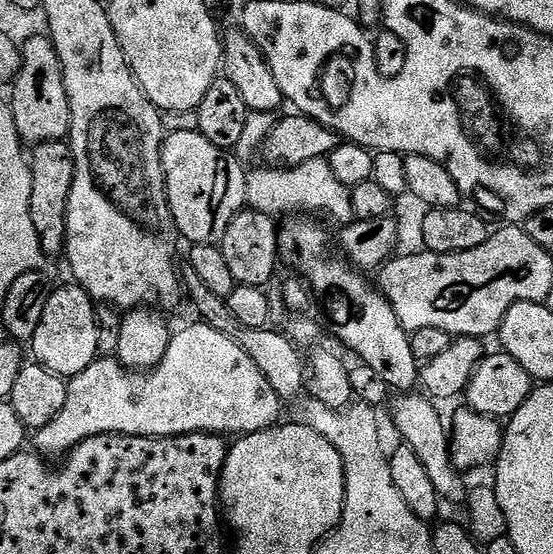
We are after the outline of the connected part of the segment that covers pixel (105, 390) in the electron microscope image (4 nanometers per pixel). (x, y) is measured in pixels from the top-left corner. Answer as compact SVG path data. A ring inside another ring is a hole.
M194 321L194 326L186 330L176 331L171 344L167 348L167 356L159 360L157 367L148 372L129 370L121 365L116 357L98 357L86 370L68 379L67 404L63 404L63 412L47 424L47 428L36 431L36 453L46 459L60 459L68 455L81 442L100 434L130 434L140 438L175 438L178 434L220 434L222 436L240 436L267 430L278 421L283 400L267 384L267 376L259 372L255 360L231 340L231 336L223 336L223 332L215 332L215 328L204 322Z

